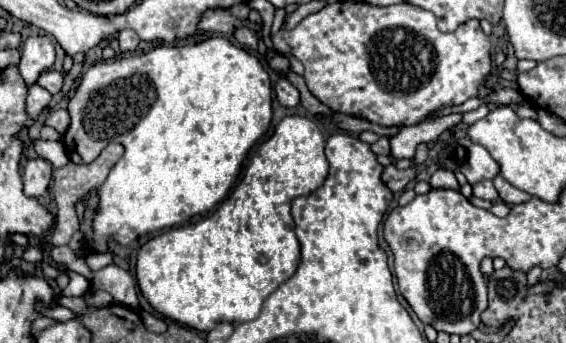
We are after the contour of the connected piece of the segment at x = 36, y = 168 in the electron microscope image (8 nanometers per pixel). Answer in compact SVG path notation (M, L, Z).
M35 158L29 160L23 172L23 184L25 184L25 194L29 198L41 198L51 182L51 174L53 174L53 166L43 160L43 158Z

